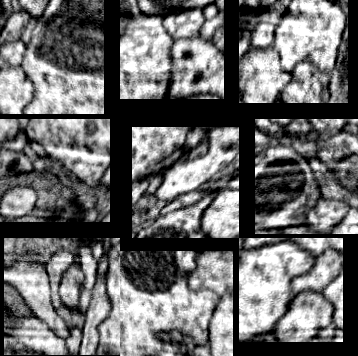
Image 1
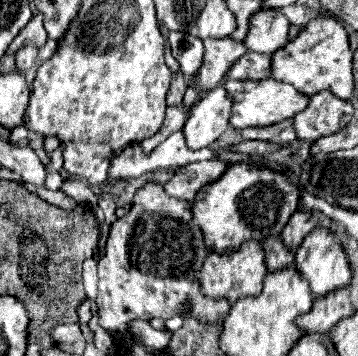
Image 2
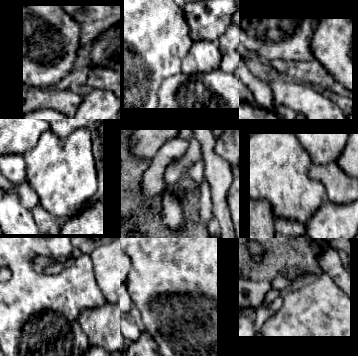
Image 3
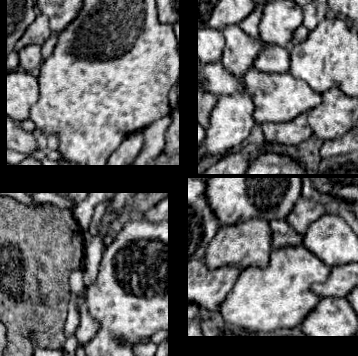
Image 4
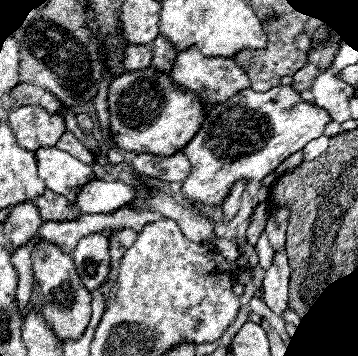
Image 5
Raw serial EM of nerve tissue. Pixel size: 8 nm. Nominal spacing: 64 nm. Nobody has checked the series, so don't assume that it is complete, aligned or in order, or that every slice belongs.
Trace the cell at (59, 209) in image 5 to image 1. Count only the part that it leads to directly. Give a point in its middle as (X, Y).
(264, 36)

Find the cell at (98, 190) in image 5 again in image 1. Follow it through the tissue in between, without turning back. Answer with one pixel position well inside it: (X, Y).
(180, 180)

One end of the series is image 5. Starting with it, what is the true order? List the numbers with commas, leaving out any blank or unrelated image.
5, 2, 4, 3, 1

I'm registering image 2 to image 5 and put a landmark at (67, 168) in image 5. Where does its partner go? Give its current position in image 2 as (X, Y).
(264, 109)

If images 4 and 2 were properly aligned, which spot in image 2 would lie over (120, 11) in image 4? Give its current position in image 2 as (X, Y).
(114, 5)

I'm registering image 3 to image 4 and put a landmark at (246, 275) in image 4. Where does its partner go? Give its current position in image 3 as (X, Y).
(108, 290)

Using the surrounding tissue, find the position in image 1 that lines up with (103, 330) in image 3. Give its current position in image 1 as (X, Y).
(214, 271)

